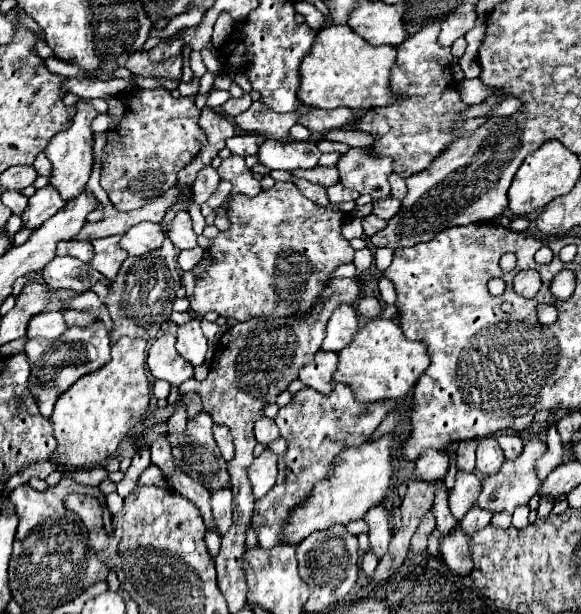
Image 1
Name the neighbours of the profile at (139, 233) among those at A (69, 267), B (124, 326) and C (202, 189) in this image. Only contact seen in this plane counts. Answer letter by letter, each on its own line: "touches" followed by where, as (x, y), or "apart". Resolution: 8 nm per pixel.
A: apart
B: touches (149, 252)
C: apart

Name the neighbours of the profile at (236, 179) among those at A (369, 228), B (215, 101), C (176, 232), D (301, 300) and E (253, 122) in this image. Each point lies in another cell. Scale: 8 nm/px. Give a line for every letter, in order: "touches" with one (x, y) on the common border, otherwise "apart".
A: apart
B: apart
C: apart
D: touches (247, 195)
E: apart

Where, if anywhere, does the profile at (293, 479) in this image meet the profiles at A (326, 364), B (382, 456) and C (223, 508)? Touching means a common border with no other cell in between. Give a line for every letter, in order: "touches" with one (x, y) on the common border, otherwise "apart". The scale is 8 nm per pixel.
A: touches (319, 391)
B: touches (314, 486)
C: apart

